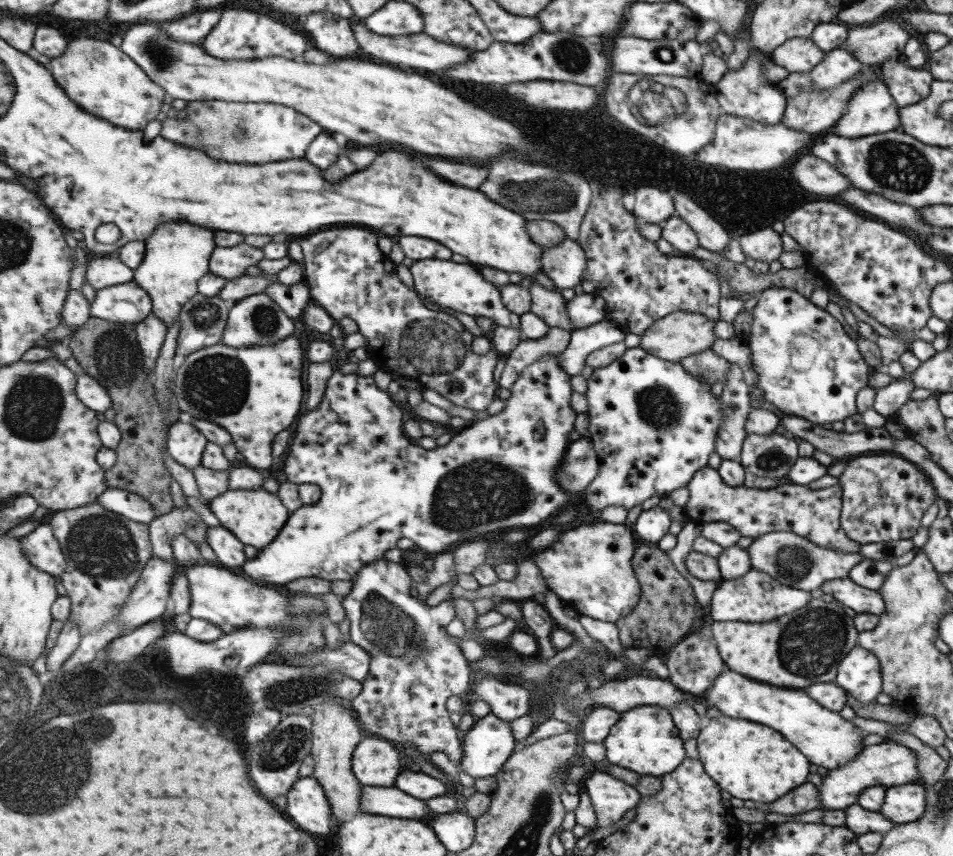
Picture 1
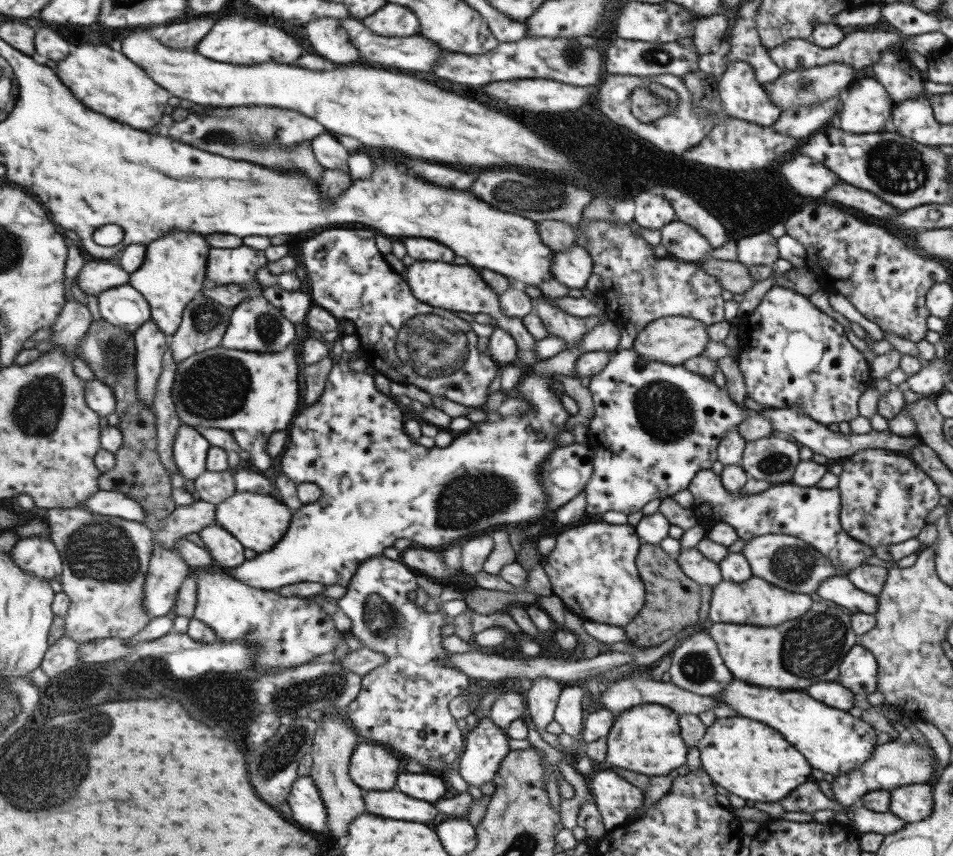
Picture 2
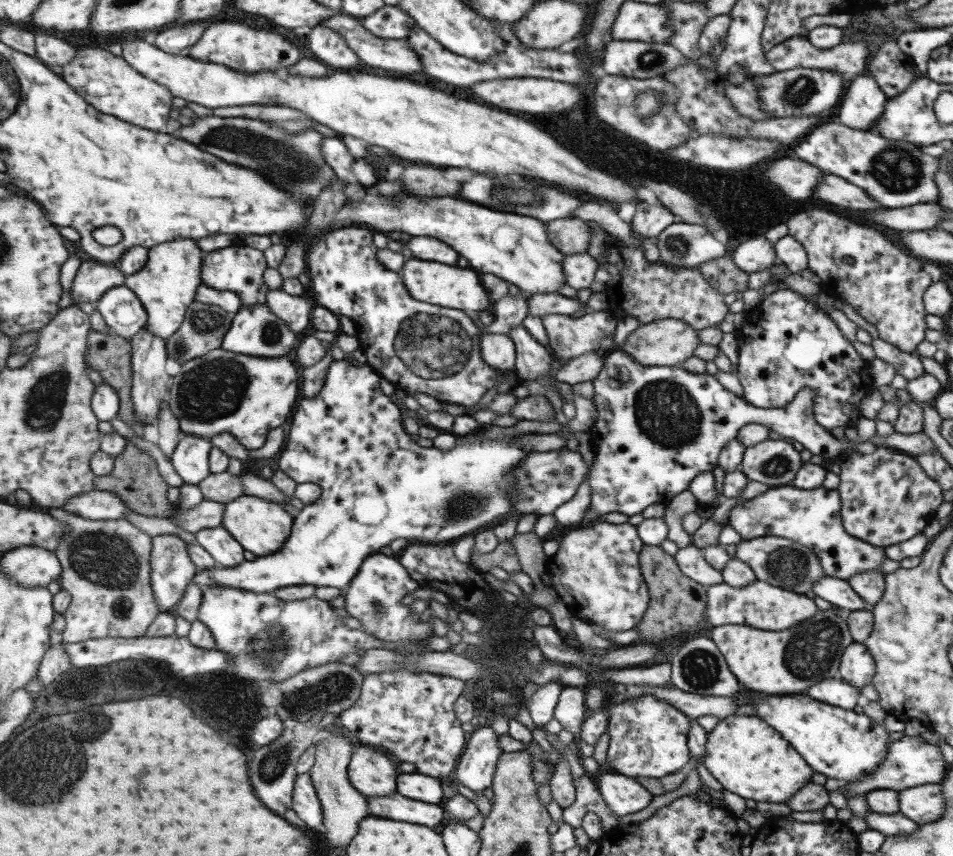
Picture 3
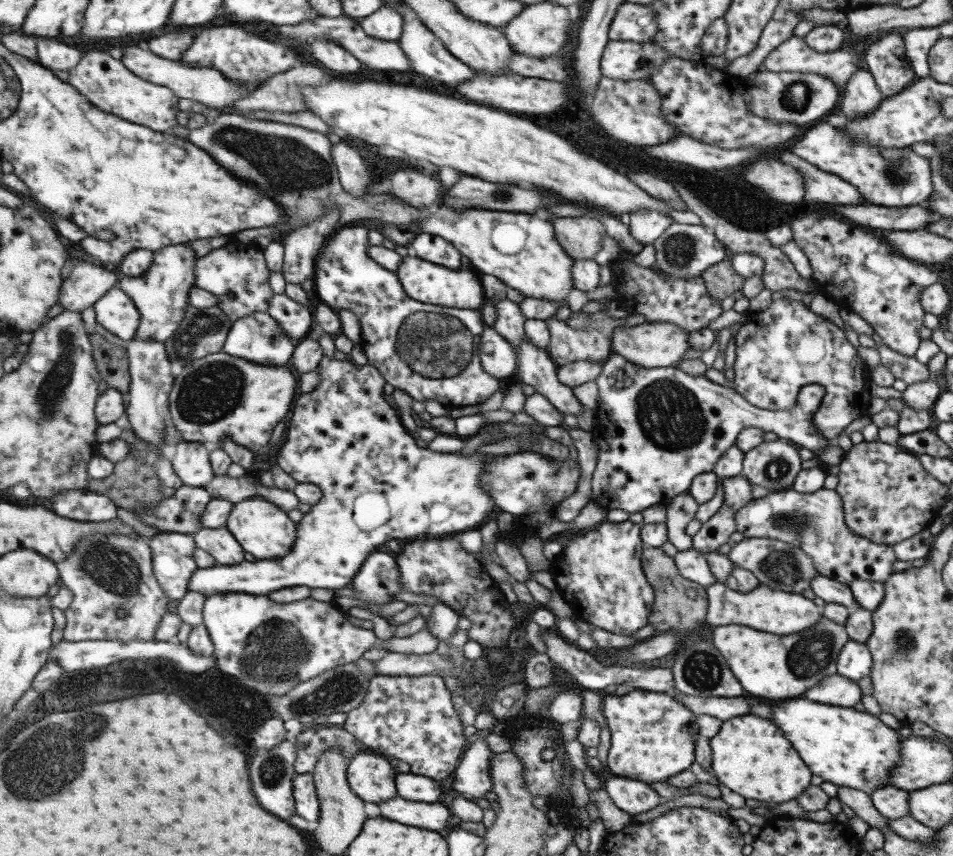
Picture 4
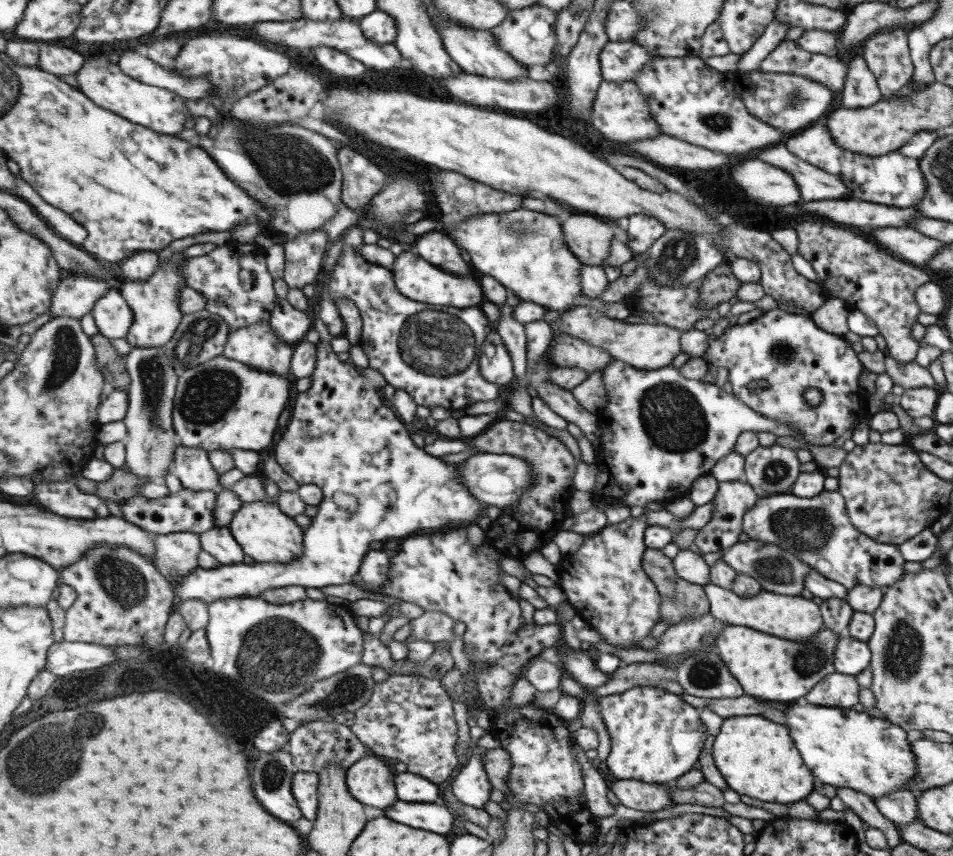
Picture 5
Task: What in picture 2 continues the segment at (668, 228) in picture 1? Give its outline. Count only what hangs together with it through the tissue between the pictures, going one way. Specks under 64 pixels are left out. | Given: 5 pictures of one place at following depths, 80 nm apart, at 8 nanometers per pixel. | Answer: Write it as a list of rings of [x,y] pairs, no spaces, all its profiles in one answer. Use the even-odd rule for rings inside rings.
[[[676,219],[659,231],[660,244],[666,252],[665,258],[699,263],[708,252],[715,249],[692,226]]]

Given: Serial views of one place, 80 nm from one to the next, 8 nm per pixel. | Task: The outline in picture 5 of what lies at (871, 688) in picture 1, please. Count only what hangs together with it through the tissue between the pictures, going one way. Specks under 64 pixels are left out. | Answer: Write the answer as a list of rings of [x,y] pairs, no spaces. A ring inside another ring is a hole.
[[[842,633],[835,643],[833,667],[838,674],[855,676],[868,669],[870,650],[867,643]]]

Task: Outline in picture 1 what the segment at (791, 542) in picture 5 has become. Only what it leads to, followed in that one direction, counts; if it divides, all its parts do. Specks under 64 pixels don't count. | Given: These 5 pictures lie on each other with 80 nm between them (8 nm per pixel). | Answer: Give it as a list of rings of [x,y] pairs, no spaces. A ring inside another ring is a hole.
[[[704,466],[693,474],[686,484],[688,501],[683,512],[691,523],[725,522],[741,537],[755,539],[767,532],[787,532],[797,534],[821,548],[839,553],[857,553],[859,543],[849,540],[840,527],[841,489],[838,484],[809,489],[807,486],[784,482],[775,488],[749,489],[742,484],[730,486],[725,484],[718,472]]]

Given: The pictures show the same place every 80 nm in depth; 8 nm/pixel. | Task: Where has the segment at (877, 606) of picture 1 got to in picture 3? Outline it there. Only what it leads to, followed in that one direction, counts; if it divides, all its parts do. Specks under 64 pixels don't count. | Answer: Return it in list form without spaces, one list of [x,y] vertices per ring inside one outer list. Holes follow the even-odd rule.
[[[831,576],[815,579],[811,591],[833,607],[850,611],[866,609],[867,603],[855,594],[845,580]]]

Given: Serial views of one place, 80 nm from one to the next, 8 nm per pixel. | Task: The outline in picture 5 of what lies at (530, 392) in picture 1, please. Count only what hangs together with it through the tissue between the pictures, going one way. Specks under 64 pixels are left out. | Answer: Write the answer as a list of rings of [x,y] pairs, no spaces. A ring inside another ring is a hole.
[[[320,339],[317,342],[317,368],[312,374],[312,387],[298,393],[285,428],[279,433],[274,449],[278,463],[298,481],[298,485],[316,484],[324,490],[323,502],[311,524],[304,532],[303,557],[289,564],[253,562],[253,564],[221,565],[219,568],[197,567],[184,576],[177,586],[176,595],[182,601],[192,598],[211,604],[223,598],[243,596],[259,597],[267,590],[285,586],[303,586],[321,589],[326,586],[353,584],[363,560],[371,551],[371,542],[397,538],[402,541],[411,537],[415,530],[433,534],[463,528],[473,524],[484,511],[481,500],[462,484],[458,476],[459,465],[445,463],[440,457],[427,454],[419,447],[389,406],[383,406],[379,388],[387,386],[386,376],[368,366],[361,370],[353,363],[339,360],[332,343]]]

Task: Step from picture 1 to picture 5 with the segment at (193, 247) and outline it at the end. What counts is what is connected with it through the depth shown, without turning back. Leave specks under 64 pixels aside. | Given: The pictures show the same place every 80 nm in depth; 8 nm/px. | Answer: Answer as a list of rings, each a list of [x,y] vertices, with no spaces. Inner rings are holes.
[[[177,252],[172,255],[164,267],[159,267],[156,274],[149,280],[135,282],[125,279],[122,283],[117,284],[122,295],[126,297],[127,302],[134,309],[135,324],[130,335],[126,338],[131,346],[160,348],[175,337],[184,317],[179,291],[183,285],[187,285],[184,276],[182,276],[182,264],[185,259],[188,257],[182,256],[182,252]]]

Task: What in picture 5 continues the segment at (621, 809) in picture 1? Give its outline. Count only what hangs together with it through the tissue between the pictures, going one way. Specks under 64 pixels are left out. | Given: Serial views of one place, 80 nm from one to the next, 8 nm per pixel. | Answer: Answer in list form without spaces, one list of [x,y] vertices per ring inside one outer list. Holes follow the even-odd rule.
[[[616,779],[609,790],[619,805],[643,812],[664,810],[671,804],[668,790],[663,785],[647,784],[640,780]]]

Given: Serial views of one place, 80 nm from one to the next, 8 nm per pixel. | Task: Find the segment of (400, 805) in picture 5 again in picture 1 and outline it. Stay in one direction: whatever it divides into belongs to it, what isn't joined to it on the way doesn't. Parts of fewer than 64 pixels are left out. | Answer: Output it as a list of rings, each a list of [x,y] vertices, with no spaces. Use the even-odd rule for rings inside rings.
[[[363,786],[363,810],[393,818],[421,820],[429,814],[427,802],[409,796],[399,788],[379,788]]]

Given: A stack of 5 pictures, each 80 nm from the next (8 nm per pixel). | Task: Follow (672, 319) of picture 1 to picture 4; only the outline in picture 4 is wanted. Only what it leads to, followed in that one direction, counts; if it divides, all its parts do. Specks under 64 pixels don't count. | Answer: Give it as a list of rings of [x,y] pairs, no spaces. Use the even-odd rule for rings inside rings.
[[[644,322],[631,327],[615,327],[611,352],[643,368],[675,367],[679,360],[683,360],[684,352],[689,349],[687,336],[689,333],[670,322]]]

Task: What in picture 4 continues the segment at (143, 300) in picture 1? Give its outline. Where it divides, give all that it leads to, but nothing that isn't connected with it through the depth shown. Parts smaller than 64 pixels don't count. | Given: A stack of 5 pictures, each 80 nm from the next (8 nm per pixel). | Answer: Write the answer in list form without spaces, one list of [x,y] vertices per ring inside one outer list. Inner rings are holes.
[[[119,286],[111,289],[93,306],[96,320],[109,333],[128,343],[141,326],[141,313],[134,300]]]

